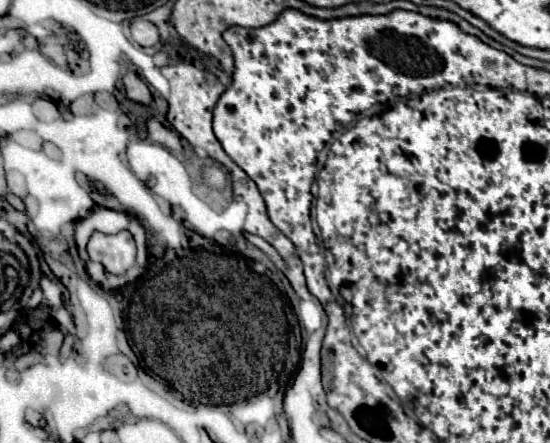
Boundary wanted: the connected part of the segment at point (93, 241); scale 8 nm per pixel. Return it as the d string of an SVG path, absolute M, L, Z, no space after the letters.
M128 230L114 236L94 232L88 242L90 260L98 260L112 274L124 274L136 264L136 244Z

